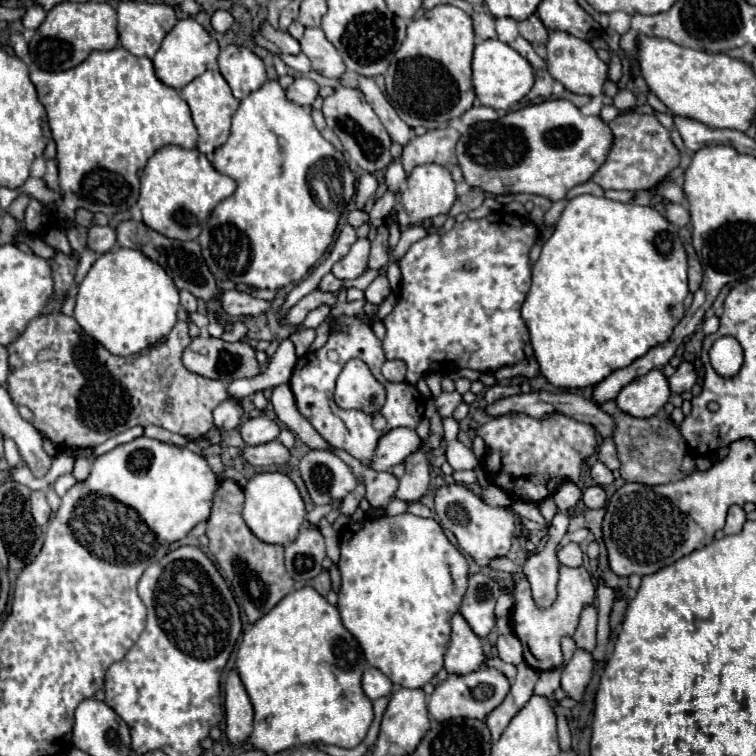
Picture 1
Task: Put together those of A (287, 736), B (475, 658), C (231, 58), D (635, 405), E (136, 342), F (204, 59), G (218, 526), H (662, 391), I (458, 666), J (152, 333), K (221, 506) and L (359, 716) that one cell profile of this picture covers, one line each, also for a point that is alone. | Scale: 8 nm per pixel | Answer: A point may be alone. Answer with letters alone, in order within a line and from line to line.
A L
B I
C
D H
E J
F
G K

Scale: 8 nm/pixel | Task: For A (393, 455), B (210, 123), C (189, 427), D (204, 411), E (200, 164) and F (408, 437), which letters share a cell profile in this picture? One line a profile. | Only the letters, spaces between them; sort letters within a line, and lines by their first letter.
A F
B
C D
E

